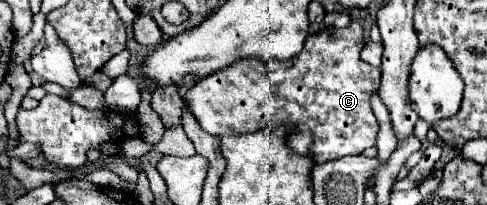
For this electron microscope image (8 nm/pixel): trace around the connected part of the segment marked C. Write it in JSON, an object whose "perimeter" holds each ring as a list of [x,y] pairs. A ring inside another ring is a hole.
{"perimeter":[[[352,22],[348,28],[322,28],[320,32],[310,34],[304,42],[304,48],[290,60],[268,62],[262,58],[240,58],[234,64],[204,76],[194,88],[190,88],[186,102],[190,102],[190,110],[194,110],[198,124],[208,134],[218,138],[226,134],[248,134],[260,128],[288,128],[288,124],[292,124],[286,144],[296,154],[310,156],[314,164],[350,154],[362,154],[366,148],[376,146],[380,128],[370,106],[372,94],[378,92],[376,88],[380,68],[374,68],[360,58],[362,48],[364,28],[360,22]]]}

